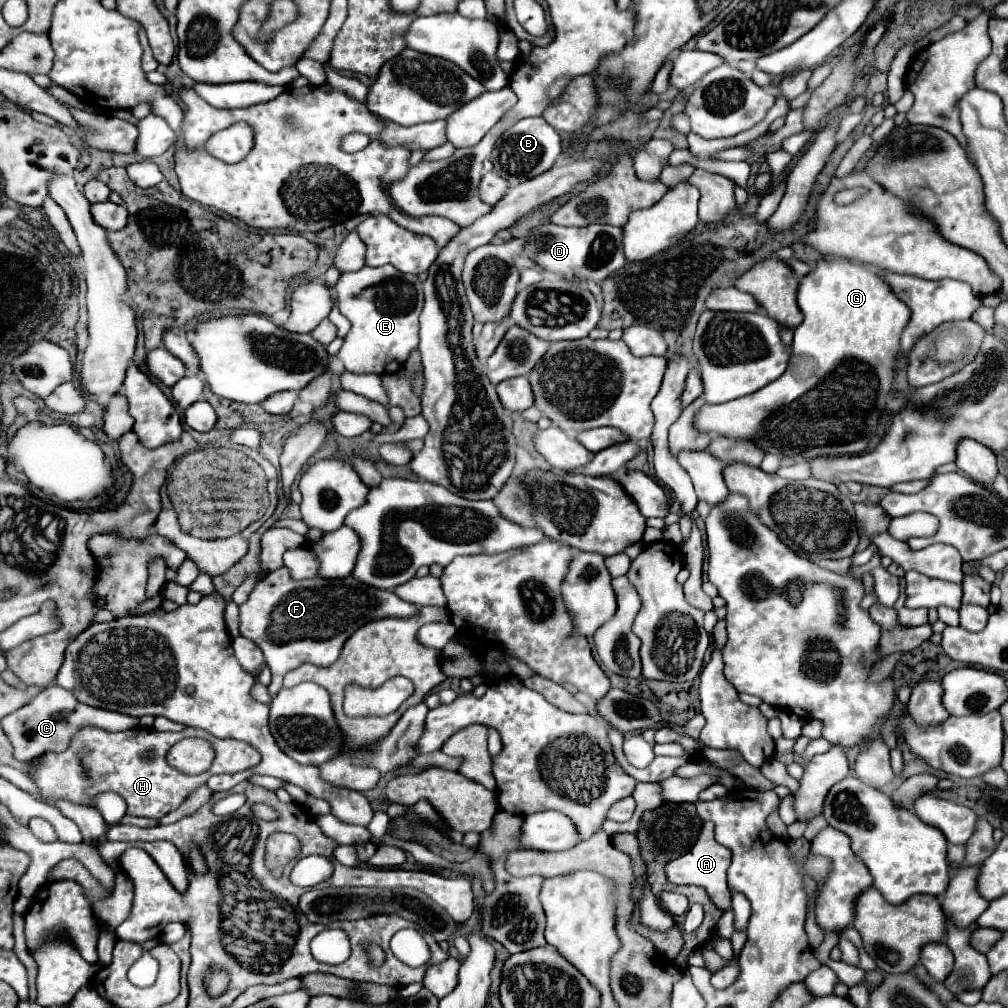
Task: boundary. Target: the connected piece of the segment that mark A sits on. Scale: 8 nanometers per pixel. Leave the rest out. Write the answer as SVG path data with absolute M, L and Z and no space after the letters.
M705 822L695 846L687 854L679 856L677 860L671 860L665 868L665 876L669 878L671 884L703 886L707 890L711 902L719 910L727 910L727 908L731 908L731 894L729 894L729 886L727 886L727 868L729 868L729 864L731 864L731 852L725 846L715 842L713 822Z

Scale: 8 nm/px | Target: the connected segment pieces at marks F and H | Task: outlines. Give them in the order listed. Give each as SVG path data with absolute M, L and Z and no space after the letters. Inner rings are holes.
M279 568L265 574L249 594L249 600L239 606L239 632L261 646L265 662L273 672L269 694L275 696L283 688L283 676L289 670L295 670L305 662L331 666L359 626L381 618L415 618L417 614L417 606L401 600L393 590L365 586L353 576L335 580L309 578L297 582L289 578L289 570Z
M81 726L81 730L73 734L67 750L45 752L35 760L37 766L27 772L29 778L33 778L33 782L39 788L39 794L35 794L35 798L45 800L51 806L55 806L57 800L67 800L81 806L93 806L95 796L103 792L115 792L127 802L129 816L161 818L167 812L175 810L193 788L205 784L209 776L233 774L253 768L261 760L261 756L247 742L219 740L201 728L185 728L181 732L157 732L153 728L133 728L113 734L97 726ZM189 736L199 736L215 748L215 762L207 772L197 776L187 776L169 764L157 764L157 762L167 762L165 758L167 750L181 738ZM145 752L151 752L153 760L149 762L141 760L141 754Z

